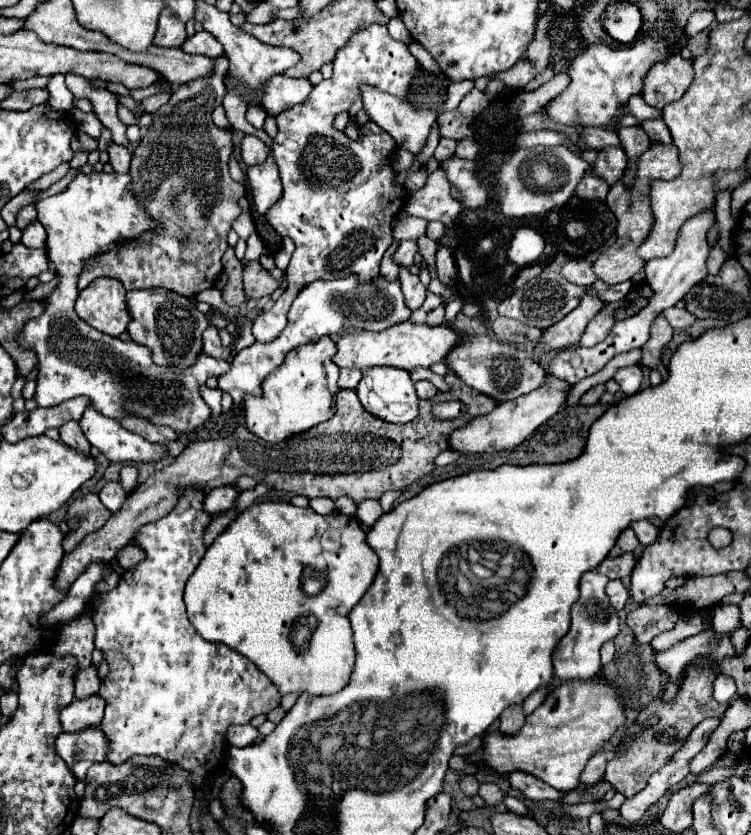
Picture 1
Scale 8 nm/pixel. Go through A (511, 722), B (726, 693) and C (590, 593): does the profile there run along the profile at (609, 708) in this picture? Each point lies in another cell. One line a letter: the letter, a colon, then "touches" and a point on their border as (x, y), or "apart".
A: touches (514, 734)
B: apart
C: touches (577, 679)

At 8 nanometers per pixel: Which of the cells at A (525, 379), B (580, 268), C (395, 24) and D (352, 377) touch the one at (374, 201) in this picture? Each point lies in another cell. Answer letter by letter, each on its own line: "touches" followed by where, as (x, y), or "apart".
A: apart
B: apart
C: touches (395, 38)
D: apart

